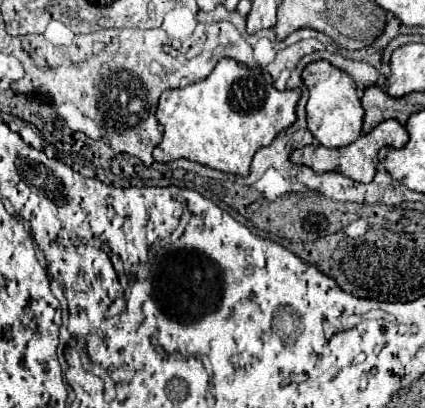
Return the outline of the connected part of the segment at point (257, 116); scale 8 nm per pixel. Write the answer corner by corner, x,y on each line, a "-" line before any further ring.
221,59
207,79
185,89
167,89
161,95
155,117
163,125
163,141
153,149
153,157
159,163
183,157
217,171
245,177
255,151
269,145
277,133
295,121
299,97
301,93
297,89
277,91
271,75
263,71
257,79
249,67
235,59

